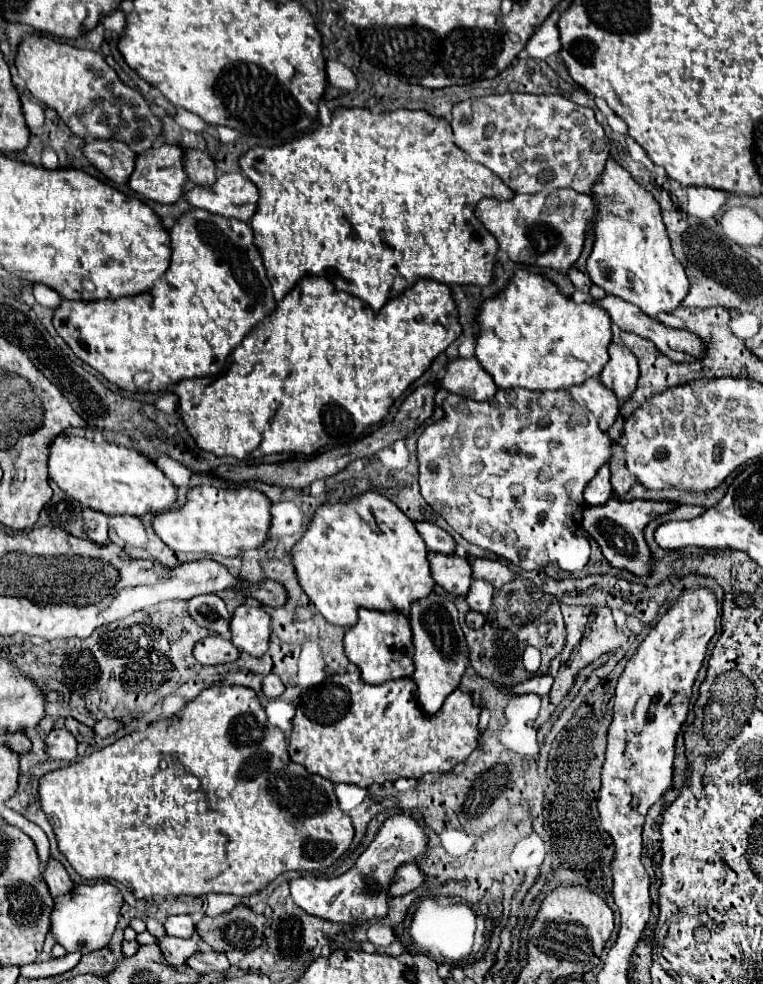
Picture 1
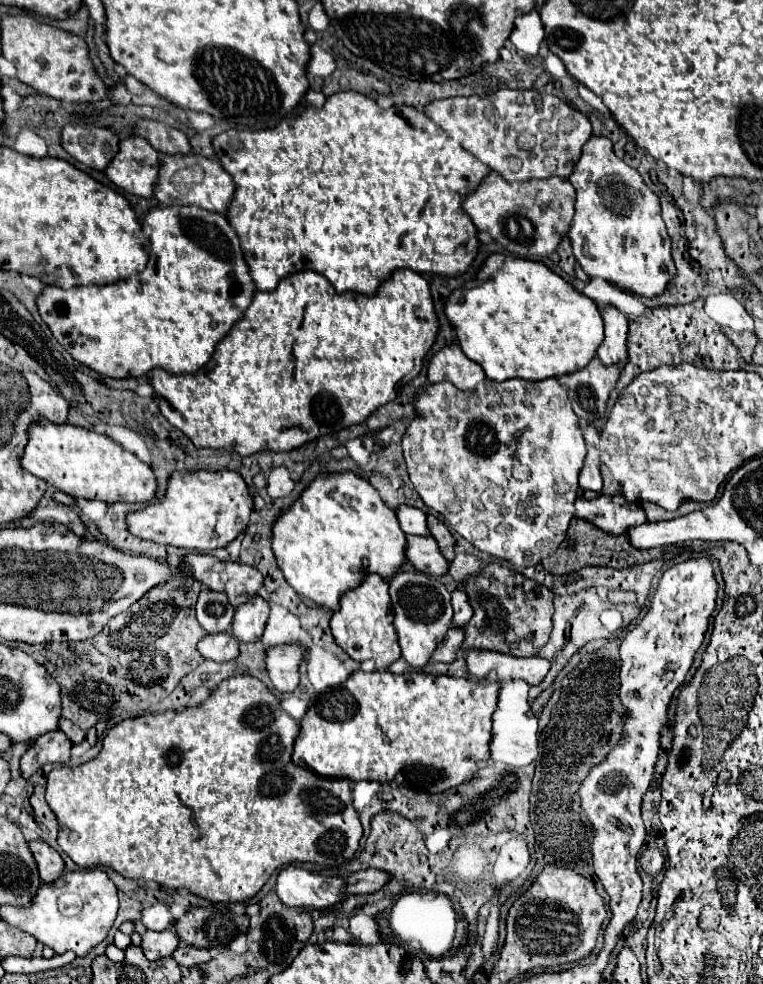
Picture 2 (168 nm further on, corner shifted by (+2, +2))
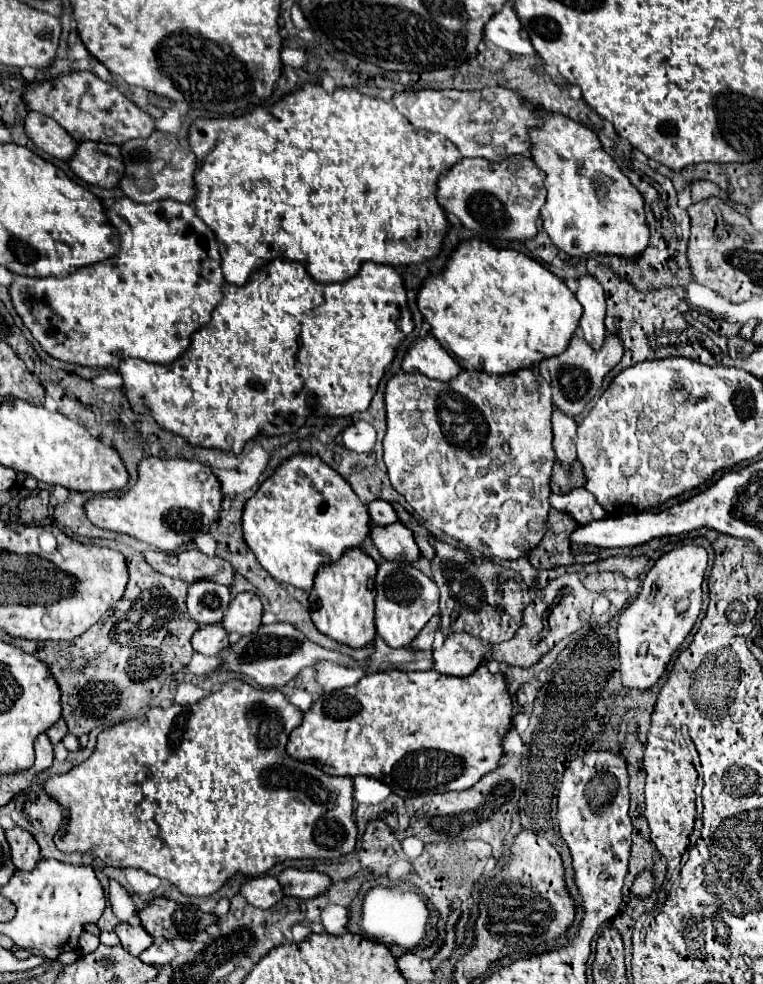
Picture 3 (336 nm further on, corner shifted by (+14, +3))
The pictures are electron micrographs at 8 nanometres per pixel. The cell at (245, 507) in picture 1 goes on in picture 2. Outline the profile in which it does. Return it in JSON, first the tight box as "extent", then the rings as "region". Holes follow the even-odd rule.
{"extent":[126,471,252,551],"region":[[[174,471],[168,479],[164,499],[144,505],[126,515],[128,531],[136,537],[162,545],[174,545],[196,551],[212,551],[228,545],[248,525],[252,497],[236,471]]]}

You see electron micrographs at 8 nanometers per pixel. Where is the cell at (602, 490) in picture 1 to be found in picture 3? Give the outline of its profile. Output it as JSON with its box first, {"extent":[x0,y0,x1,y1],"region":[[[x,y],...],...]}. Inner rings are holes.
{"extent":[552,410,576,470],"region":[[[554,410],[552,414],[552,428],[554,428],[554,450],[558,456],[558,462],[564,466],[564,470],[572,470],[572,464],[576,462],[576,422],[570,416],[564,416],[560,410]]]}

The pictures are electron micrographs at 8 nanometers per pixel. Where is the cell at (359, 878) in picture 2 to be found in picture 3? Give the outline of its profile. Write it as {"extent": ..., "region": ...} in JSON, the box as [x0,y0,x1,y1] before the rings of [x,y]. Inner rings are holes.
{"extent":[278,868,332,900],"region":[[[296,868],[284,870],[278,876],[278,880],[280,884],[284,884],[284,892],[288,892],[290,896],[302,898],[302,900],[314,900],[332,886],[330,876],[322,872],[304,872]]]}

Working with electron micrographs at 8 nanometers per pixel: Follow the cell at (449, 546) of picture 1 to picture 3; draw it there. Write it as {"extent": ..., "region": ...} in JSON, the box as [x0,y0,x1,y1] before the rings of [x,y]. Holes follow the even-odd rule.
{"extent":[368,500,398,526],"region":[[[374,500],[374,502],[370,502],[368,512],[370,512],[374,524],[378,524],[378,526],[386,526],[386,524],[398,522],[396,510],[394,510],[392,504],[386,502],[386,500]]]}

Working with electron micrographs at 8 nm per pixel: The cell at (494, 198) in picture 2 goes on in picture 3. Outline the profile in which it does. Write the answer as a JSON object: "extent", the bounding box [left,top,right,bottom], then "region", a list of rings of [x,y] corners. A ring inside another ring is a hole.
{"extent":[438,156,546,242],"region":[[[512,156],[500,164],[492,164],[480,158],[464,158],[460,164],[452,166],[448,174],[440,176],[438,180],[438,204],[460,218],[460,222],[468,228],[478,232],[488,240],[502,240],[502,242],[524,242],[538,234],[538,218],[540,210],[546,204],[546,188],[544,188],[544,172],[534,164],[532,158],[526,156]]]}

